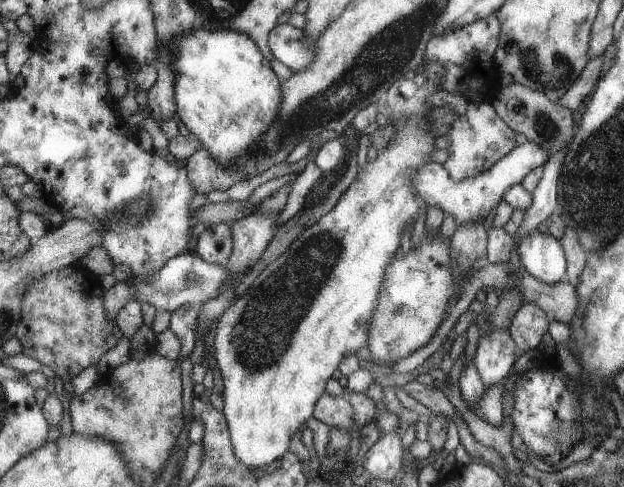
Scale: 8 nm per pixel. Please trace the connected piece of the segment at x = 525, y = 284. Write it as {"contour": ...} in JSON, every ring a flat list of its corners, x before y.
{"contour":[[520,268,518,286,520,286,522,301,534,302,538,308,544,310,549,321,558,321,570,326,572,316,576,314,576,308,578,308,578,296,575,288,569,283,562,280,552,286,540,284]]}

